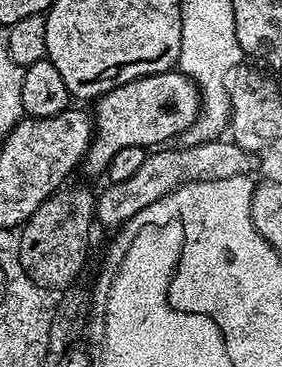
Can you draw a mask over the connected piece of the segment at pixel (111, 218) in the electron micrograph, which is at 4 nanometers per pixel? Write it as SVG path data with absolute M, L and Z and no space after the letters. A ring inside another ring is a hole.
M214 141L182 149L164 147L145 156L141 168L129 180L107 184L105 190L97 194L96 218L106 227L118 229L136 216L142 209L152 205L164 195L175 191L186 183L200 182L202 180L228 180L238 175L253 174L255 166L246 165L244 159L236 153L239 148L234 142Z

